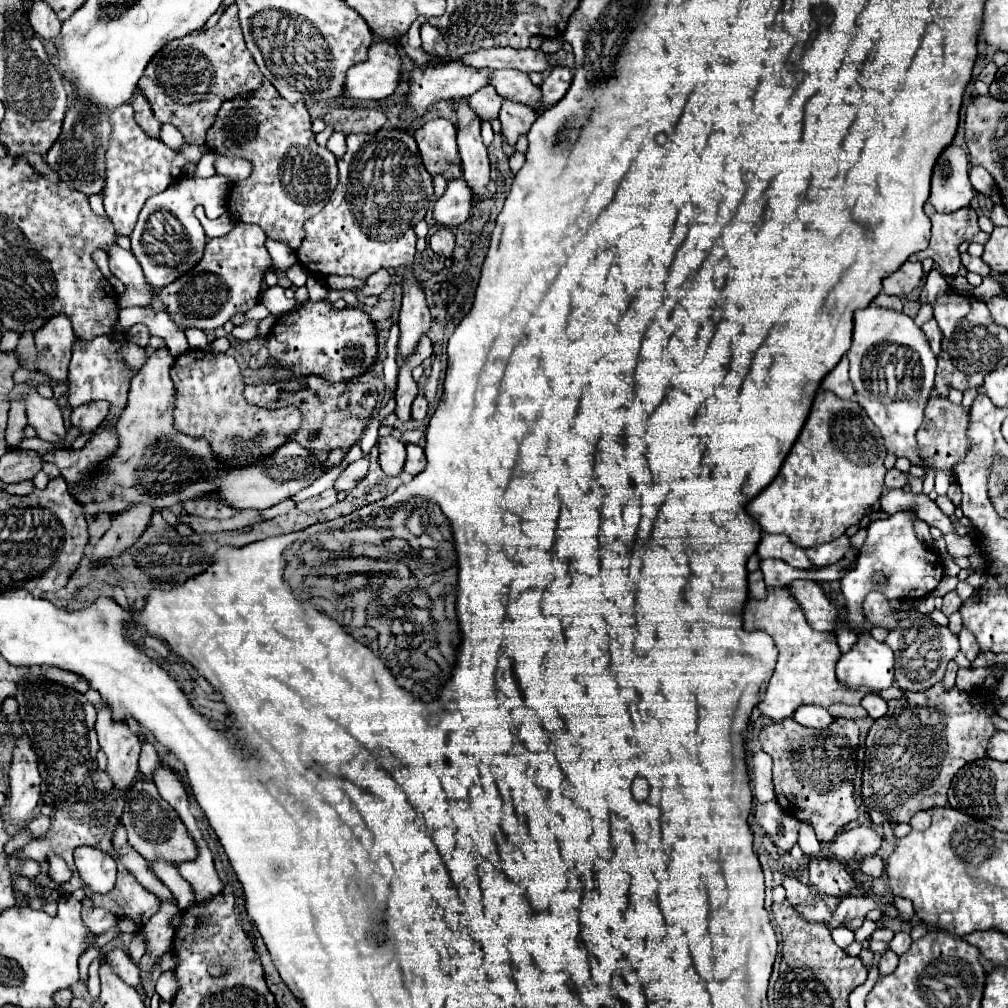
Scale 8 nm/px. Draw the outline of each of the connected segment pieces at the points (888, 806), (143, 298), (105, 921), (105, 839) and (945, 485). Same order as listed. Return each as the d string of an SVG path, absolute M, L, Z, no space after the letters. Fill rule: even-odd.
M939 682L939 684L935 684L933 688L929 688L927 692L905 692L903 698L899 698L899 700L889 700L889 702L887 702L887 704L889 704L887 716L883 716L883 718L879 718L879 720L873 722L873 726L871 726L869 734L867 734L867 742L865 742L865 744L867 744L867 752L865 752L865 772L863 772L863 790L861 790L861 794L863 794L863 802L865 802L865 806L867 806L867 810L869 810L869 816L871 816L873 824L883 824L883 822L909 822L911 816L913 816L915 812L919 812L919 810L931 810L931 808L935 808L935 806L947 806L947 790L949 790L949 784L951 784L955 772L957 772L963 764L967 764L967 762L985 758L989 738L999 732L999 730L993 726L993 714L995 714L995 710L993 710L989 704L985 704L987 700L989 700L989 698L987 698L985 694L981 694L981 692L961 692L961 690L957 690L957 688L947 690L947 688ZM975 702L981 702L983 708L975 708Z
M117 244L111 246L109 248L109 266L111 266L111 272L125 284L125 292L119 294L121 308L133 308L133 306L149 308L149 306L153 306L155 290L147 282L137 258L129 250L123 250Z
M95 906L83 908L83 910L81 910L81 920L83 920L83 924L85 924L91 932L95 932L95 934L103 934L107 928L111 928L111 924L117 922L117 918L115 918L109 910L105 910L105 908L95 908Z
M35 668L19 682L15 700L19 702L19 716L25 734L29 736L39 760L39 772L43 778L41 798L53 808L49 832L39 840L29 842L19 854L37 862L47 860L49 852L59 854L75 872L73 878L61 886L61 892L73 892L75 888L81 888L81 878L73 864L73 850L77 846L93 846L115 856L111 840L121 824L119 818L123 814L125 796L115 792L109 774L99 772L97 768L95 756L99 744L95 732L95 706L85 698L85 694L47 680L43 668Z
M935 470L935 474L934 491L938 495L945 495L949 488L949 482L951 482L951 478L949 478L949 472Z

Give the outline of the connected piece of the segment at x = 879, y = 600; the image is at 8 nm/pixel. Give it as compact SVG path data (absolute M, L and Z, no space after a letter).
M869 592L865 596L865 602L863 602L863 612L865 612L865 618L871 622L871 624L881 624L881 626L887 626L887 628L895 628L897 626L897 620L895 616L891 614L891 606L887 602L887 598L881 594L881 592Z

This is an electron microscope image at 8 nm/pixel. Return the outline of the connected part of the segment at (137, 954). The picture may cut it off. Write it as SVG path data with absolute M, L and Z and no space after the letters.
M137 930L135 932L135 936L133 936L133 940L131 940L131 944L129 944L129 956L135 960L135 962L139 962L141 960L141 956L147 952L147 944L145 944L145 936L143 936L143 932L141 930Z

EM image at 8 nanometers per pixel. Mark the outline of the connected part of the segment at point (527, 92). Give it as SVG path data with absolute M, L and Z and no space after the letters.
M493 70L491 84L503 98L525 104L533 110L543 110L541 88L535 86L527 74L515 70Z

